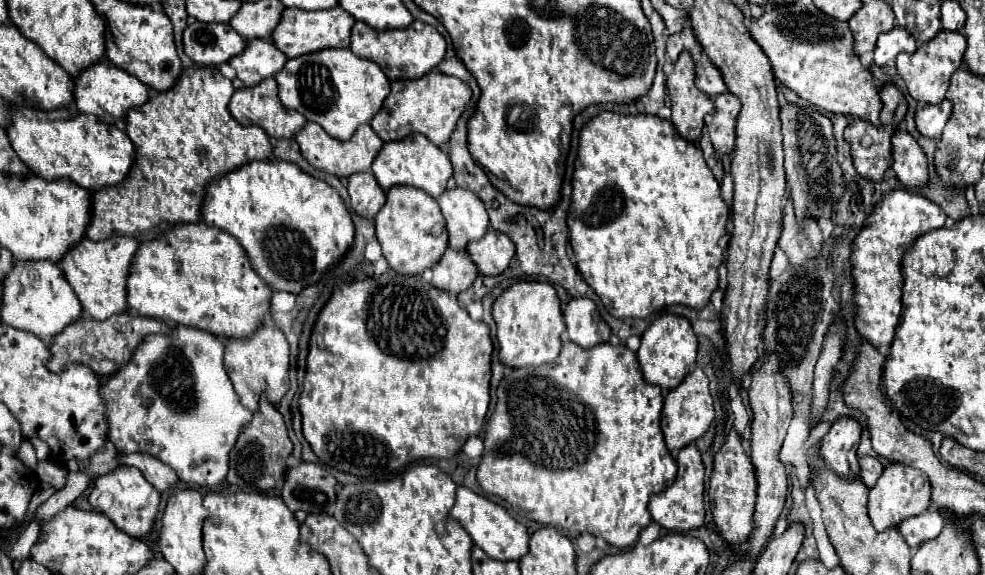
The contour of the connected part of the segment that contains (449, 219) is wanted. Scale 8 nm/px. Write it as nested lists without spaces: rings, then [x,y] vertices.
[[[462,187],[446,189],[438,205],[446,219],[448,247],[452,249],[464,249],[468,241],[480,239],[490,227],[486,207],[472,191]]]

